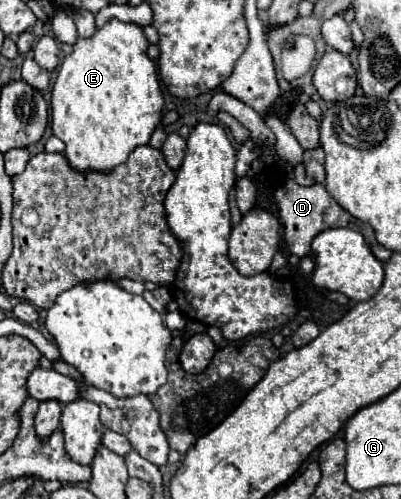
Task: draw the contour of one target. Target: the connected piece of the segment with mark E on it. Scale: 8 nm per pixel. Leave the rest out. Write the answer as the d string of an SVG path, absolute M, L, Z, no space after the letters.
M118 19L106 21L88 39L78 37L74 49L60 65L52 89L52 133L66 143L64 155L78 171L110 171L124 163L138 145L150 141L152 131L158 127L164 109L164 95L156 71L156 63L148 57L148 39L140 25L122 23Z

